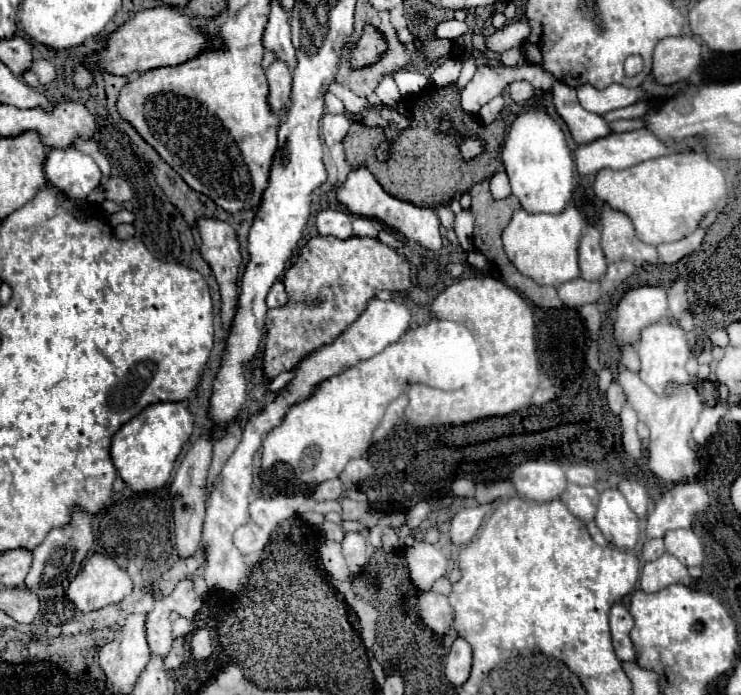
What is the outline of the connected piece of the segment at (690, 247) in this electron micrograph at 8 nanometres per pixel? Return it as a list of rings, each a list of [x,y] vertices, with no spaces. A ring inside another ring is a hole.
[[[697,229],[695,233],[691,233],[689,237],[681,239],[681,241],[659,245],[659,247],[657,247],[657,253],[659,253],[661,263],[667,263],[667,265],[677,263],[677,261],[679,261],[679,259],[683,259],[685,255],[693,253],[693,251],[701,245],[703,237],[705,237],[705,231],[703,231],[703,229]]]

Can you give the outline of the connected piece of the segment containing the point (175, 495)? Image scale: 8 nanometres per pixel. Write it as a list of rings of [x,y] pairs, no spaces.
[[[209,435],[201,437],[183,457],[177,475],[169,487],[171,499],[173,499],[173,515],[175,515],[175,537],[177,537],[177,551],[179,557],[189,557],[195,553],[199,541],[201,541],[201,527],[203,527],[203,517],[205,517],[205,481],[207,481],[207,471],[211,465],[211,453],[213,453],[213,443],[209,441]]]

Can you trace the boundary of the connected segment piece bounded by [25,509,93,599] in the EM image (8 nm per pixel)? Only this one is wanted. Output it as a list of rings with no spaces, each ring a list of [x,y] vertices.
[[[75,511],[73,519],[69,525],[61,527],[61,529],[53,529],[45,541],[33,551],[33,561],[31,561],[31,569],[25,577],[25,587],[35,593],[39,599],[53,599],[57,595],[63,595],[65,589],[69,587],[69,583],[73,581],[73,577],[79,573],[81,569],[81,561],[85,559],[87,551],[93,545],[93,531],[91,531],[91,515],[83,513],[83,511]]]

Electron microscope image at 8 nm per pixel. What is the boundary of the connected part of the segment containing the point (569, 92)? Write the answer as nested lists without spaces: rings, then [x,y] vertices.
[[[559,81],[553,85],[553,103],[555,103],[557,115],[567,123],[571,137],[575,139],[577,145],[601,139],[611,133],[607,121],[601,115],[585,111],[577,101],[575,89]]]

